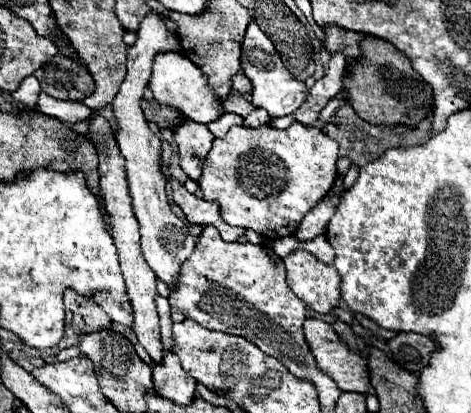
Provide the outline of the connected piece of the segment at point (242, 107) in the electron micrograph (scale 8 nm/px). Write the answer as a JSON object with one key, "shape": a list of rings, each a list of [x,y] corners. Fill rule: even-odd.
{"shape":[[[231,94],[227,96],[225,101],[223,101],[223,106],[225,108],[225,112],[236,113],[243,118],[248,116],[248,114],[250,114],[250,112],[252,112],[252,110],[255,108],[250,101],[240,98],[239,94],[234,94],[233,96]]]}

